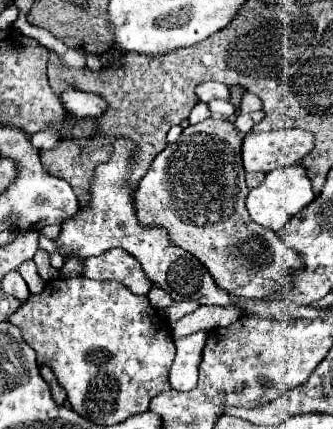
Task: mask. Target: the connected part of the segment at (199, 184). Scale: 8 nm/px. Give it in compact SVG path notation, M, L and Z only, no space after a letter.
M211 117L183 129L181 137L155 157L135 191L137 219L143 227L167 229L171 243L199 259L223 291L247 299L263 299L281 291L283 299L289 299L293 289L293 271L303 269L303 261L297 251L279 239L275 231L267 231L251 221L245 209L247 193L249 189L245 185L245 171L241 165L241 135L233 123Z

